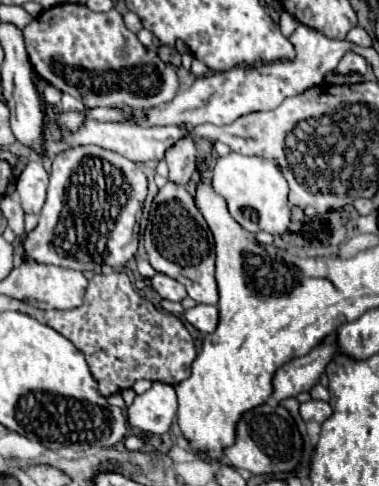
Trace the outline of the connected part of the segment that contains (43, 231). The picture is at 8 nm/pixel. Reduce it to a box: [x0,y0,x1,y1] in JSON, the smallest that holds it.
[24,145,146,271]

